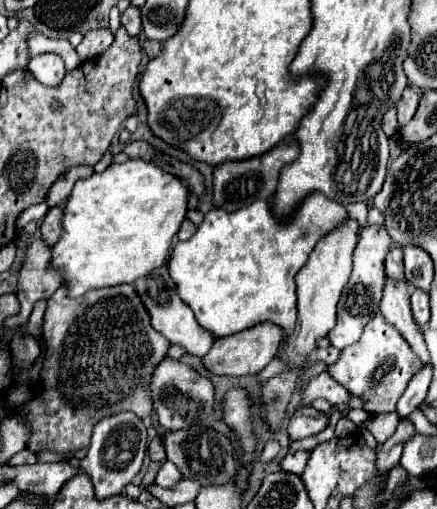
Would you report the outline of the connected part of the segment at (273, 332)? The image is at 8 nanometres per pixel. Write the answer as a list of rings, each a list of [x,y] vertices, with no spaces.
[[[260,322],[252,328],[246,328],[242,332],[216,340],[210,354],[206,354],[202,358],[202,362],[210,372],[214,372],[218,376],[222,376],[222,374],[226,374],[226,376],[258,374],[278,354],[280,342],[282,342],[282,328],[274,326],[272,322]]]

